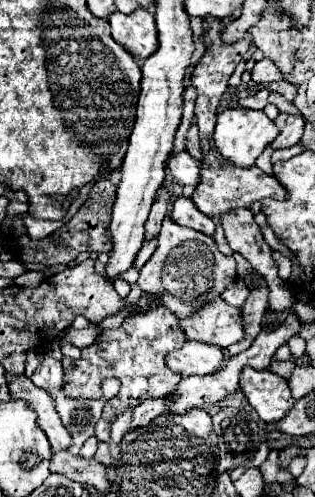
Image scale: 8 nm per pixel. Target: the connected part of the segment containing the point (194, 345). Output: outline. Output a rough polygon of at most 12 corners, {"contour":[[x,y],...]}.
{"contour":[[185,341],[167,353],[167,367],[181,375],[221,369],[217,345]]}

